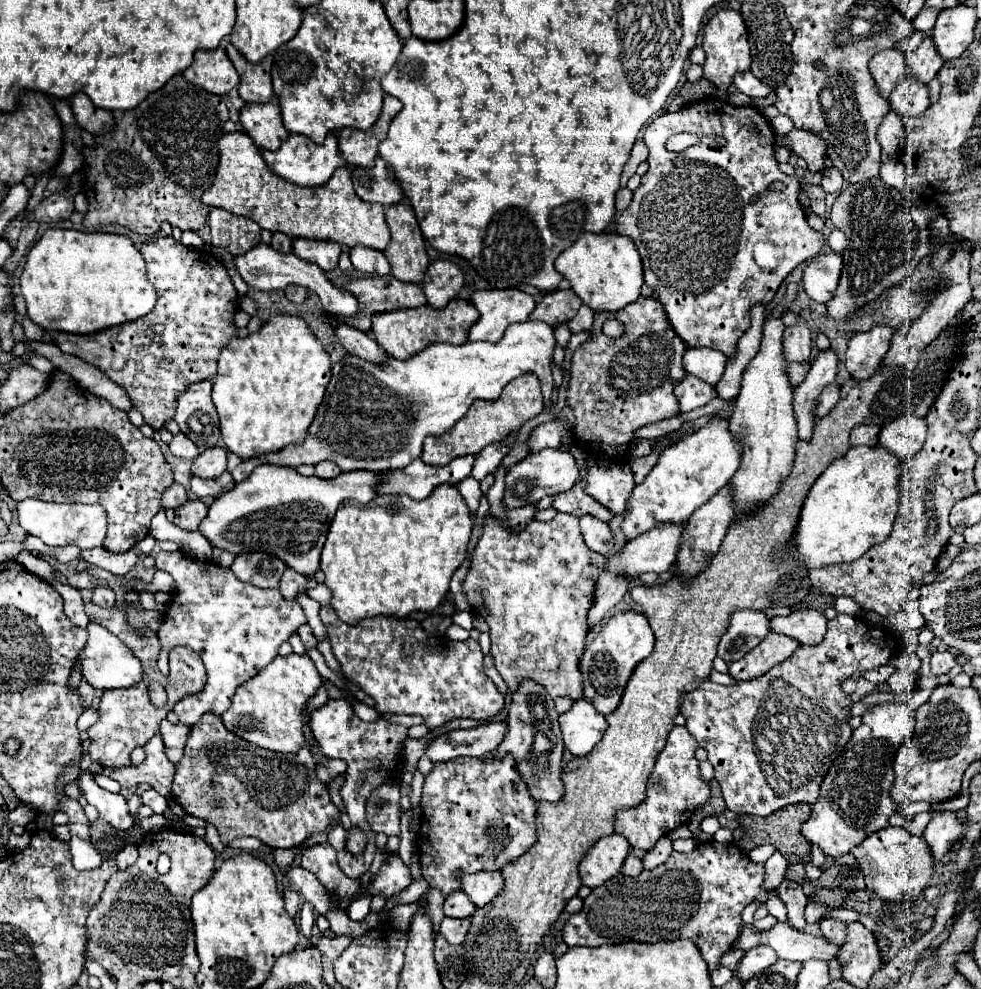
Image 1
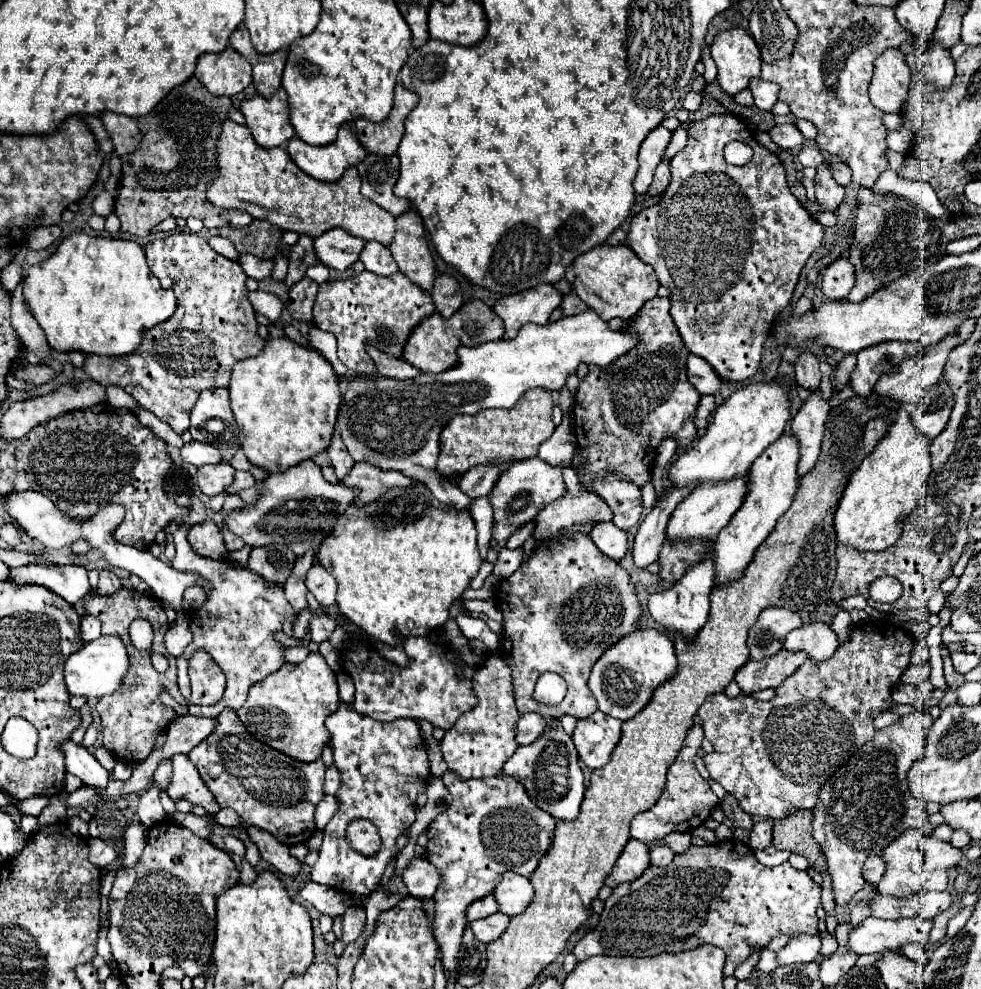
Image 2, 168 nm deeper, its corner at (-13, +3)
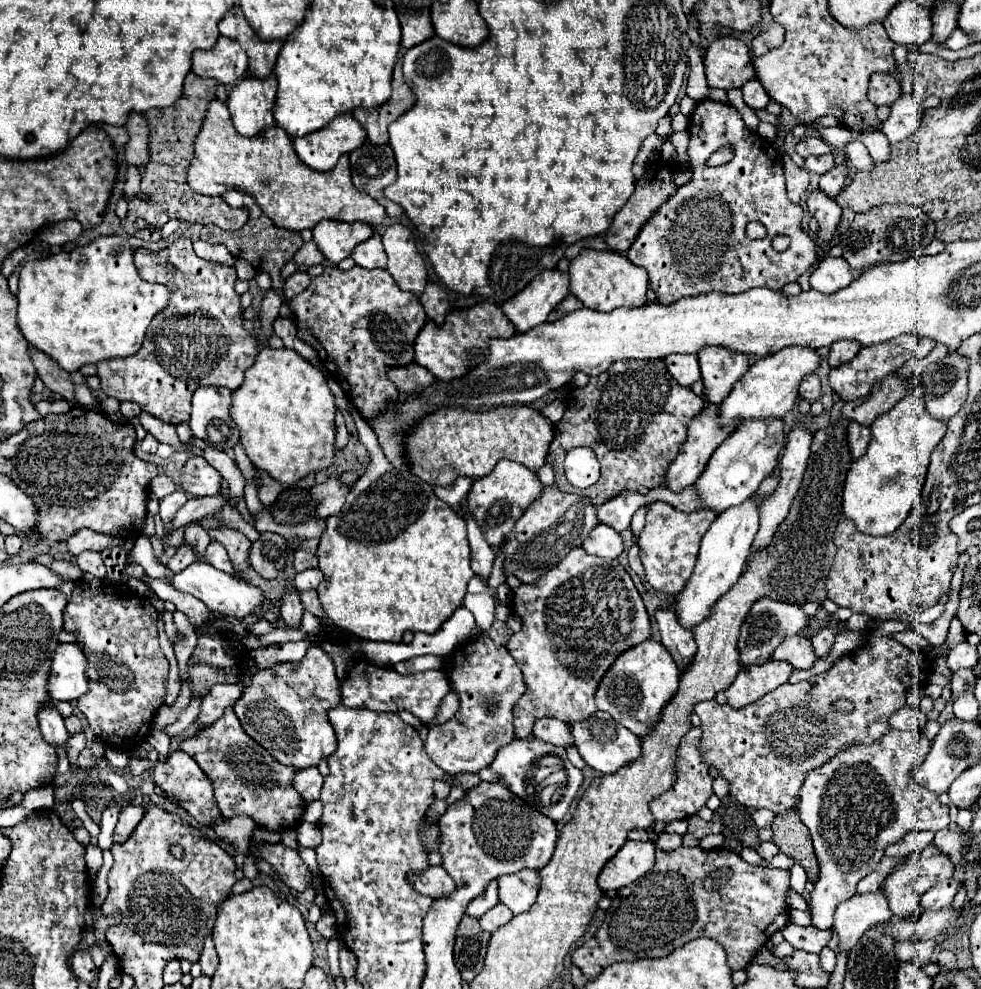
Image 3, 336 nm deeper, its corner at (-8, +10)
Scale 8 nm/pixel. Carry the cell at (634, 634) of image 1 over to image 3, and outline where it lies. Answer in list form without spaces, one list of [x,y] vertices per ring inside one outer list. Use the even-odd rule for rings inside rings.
[[[647,640],[647,644],[639,644],[615,660],[611,672],[607,672],[603,684],[599,684],[599,694],[595,694],[595,700],[599,710],[609,712],[615,722],[643,738],[655,730],[655,724],[661,720],[661,710],[675,696],[677,688],[679,668],[673,664],[671,654],[663,648],[663,644]]]

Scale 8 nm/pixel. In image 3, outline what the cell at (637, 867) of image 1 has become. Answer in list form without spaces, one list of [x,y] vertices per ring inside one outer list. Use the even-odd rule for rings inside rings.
[[[663,832],[659,838],[657,838],[657,842],[655,842],[655,846],[657,848],[663,848],[663,850],[675,850],[675,848],[679,848],[683,844],[683,836],[681,834],[667,834],[667,832]]]

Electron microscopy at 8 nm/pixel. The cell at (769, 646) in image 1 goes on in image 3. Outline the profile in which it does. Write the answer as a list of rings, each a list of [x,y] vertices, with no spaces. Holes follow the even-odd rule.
[[[767,662],[761,666],[751,666],[739,670],[735,682],[725,690],[727,704],[735,710],[741,710],[753,702],[757,702],[761,696],[773,692],[781,684],[785,684],[791,676],[791,666],[783,662]]]

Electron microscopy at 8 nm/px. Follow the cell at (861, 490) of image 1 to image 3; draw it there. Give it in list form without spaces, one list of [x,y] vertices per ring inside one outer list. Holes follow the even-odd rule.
[[[913,376],[909,392],[901,398],[891,412],[879,416],[871,426],[871,442],[857,462],[851,464],[843,488],[843,512],[857,528],[871,536],[887,536],[895,532],[913,504],[919,500],[919,492],[925,484],[929,458],[935,446],[947,432],[947,420],[933,418],[925,408],[923,380]]]

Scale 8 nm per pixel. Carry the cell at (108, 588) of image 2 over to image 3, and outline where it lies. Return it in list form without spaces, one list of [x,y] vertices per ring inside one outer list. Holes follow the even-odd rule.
[[[81,552],[79,556],[75,556],[75,560],[77,560],[77,564],[79,564],[79,568],[83,572],[89,572],[89,574],[93,574],[97,578],[103,578],[105,564],[103,564],[101,554],[97,554],[97,552]]]

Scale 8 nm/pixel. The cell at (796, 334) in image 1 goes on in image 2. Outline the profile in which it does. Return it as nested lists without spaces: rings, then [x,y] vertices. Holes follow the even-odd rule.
[[[800,351],[798,353],[798,359],[794,363],[794,377],[798,381],[798,385],[806,387],[808,391],[814,391],[818,389],[820,385],[820,367],[818,367],[818,359],[814,353],[810,351]]]

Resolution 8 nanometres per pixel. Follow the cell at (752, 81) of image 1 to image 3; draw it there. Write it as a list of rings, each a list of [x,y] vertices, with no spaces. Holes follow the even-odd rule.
[[[749,80],[743,88],[743,100],[753,110],[765,110],[769,104],[769,96],[759,80]]]

